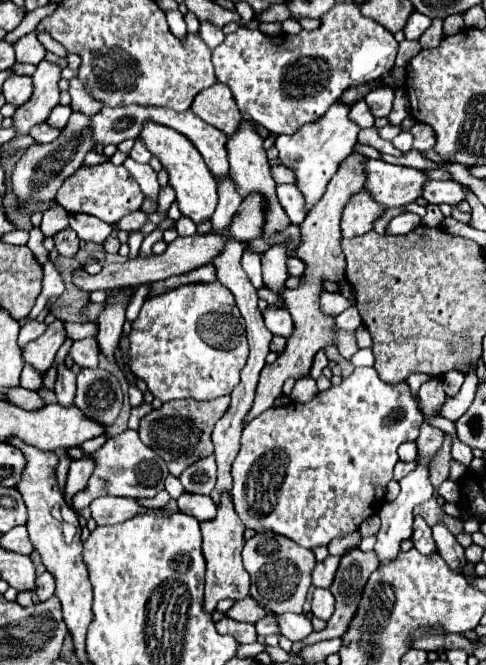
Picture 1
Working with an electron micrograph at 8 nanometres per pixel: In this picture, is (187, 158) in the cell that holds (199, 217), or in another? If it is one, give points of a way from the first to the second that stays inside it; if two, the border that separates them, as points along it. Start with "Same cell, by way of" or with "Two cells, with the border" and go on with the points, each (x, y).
Same cell, by way of (203, 187)

